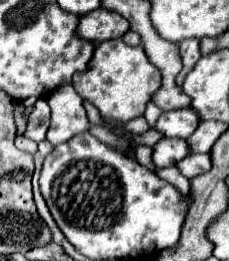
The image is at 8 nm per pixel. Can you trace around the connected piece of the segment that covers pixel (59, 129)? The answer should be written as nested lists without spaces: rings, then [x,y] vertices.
[[[71,85],[55,89],[55,93],[51,93],[47,103],[51,107],[51,127],[47,131],[47,139],[53,145],[65,143],[77,133],[89,131],[83,101]]]

